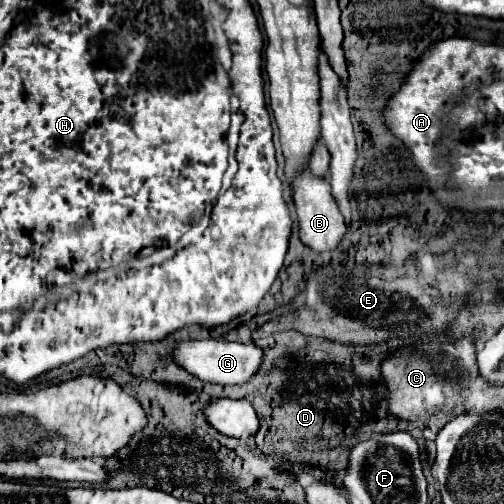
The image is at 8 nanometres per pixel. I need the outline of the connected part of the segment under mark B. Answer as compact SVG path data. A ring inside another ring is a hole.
M305 168L301 172L301 176L295 180L293 198L295 198L293 204L295 204L295 212L297 212L297 226L299 226L299 240L317 254L323 254L327 250L337 250L337 246L343 242L347 228L343 224L343 216L337 208L337 202L331 196L329 178L315 178Z

